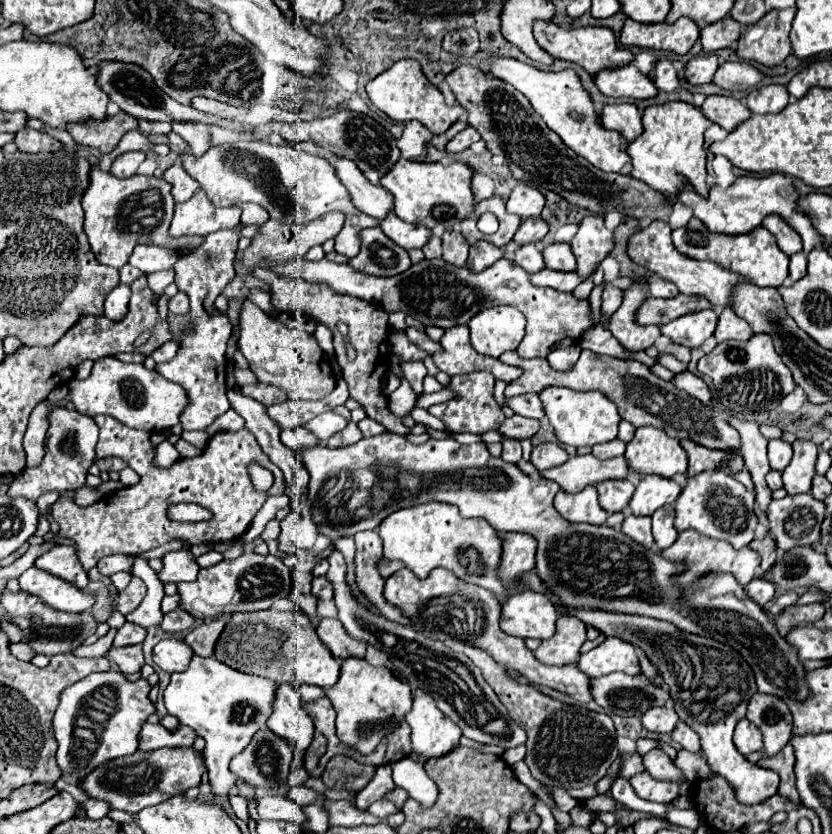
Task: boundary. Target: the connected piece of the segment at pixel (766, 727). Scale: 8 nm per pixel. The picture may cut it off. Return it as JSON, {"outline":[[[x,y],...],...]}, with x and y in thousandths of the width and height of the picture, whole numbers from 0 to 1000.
{"outline":[[[910,830],[900,839],[898,861],[915,875],[922,906],[931,906],[951,887],[953,861],[939,837]]]}

